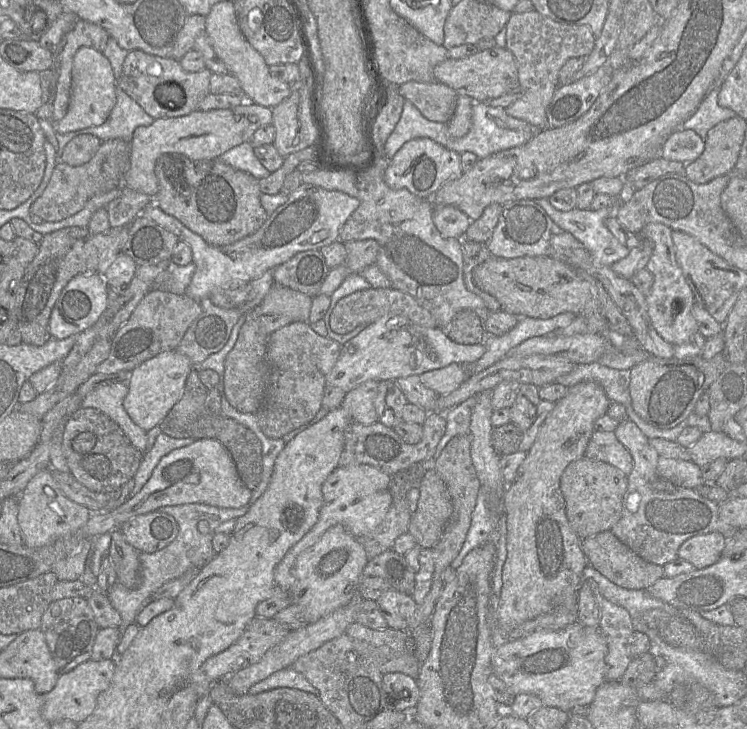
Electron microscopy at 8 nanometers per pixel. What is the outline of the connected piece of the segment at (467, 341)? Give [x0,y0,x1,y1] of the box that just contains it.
[445,310,488,345]

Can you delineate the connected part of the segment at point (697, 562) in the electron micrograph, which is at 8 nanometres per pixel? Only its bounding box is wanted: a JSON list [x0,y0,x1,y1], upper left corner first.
[677,532,726,569]

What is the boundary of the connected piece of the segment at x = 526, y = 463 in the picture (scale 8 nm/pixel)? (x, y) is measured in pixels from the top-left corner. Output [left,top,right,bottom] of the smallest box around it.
[497,381,611,627]

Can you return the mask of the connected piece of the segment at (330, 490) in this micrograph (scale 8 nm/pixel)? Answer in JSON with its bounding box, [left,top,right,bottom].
[274,465,391,592]

